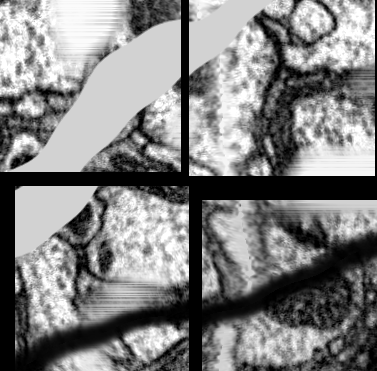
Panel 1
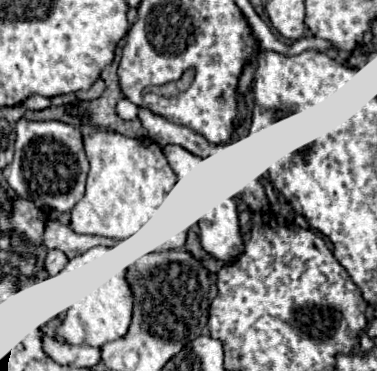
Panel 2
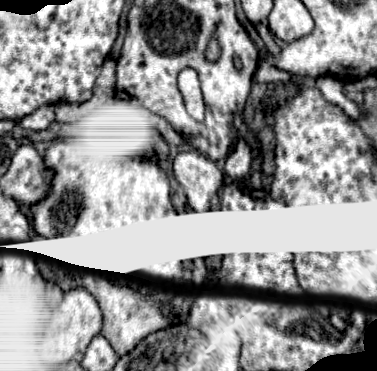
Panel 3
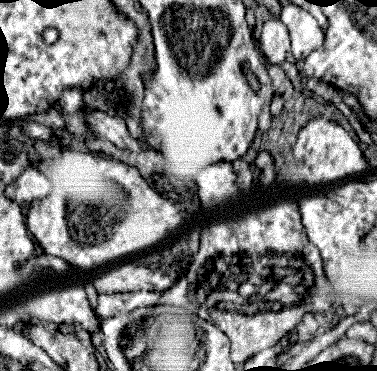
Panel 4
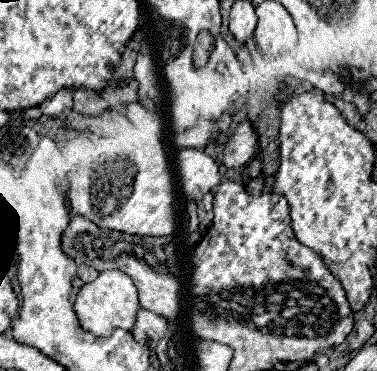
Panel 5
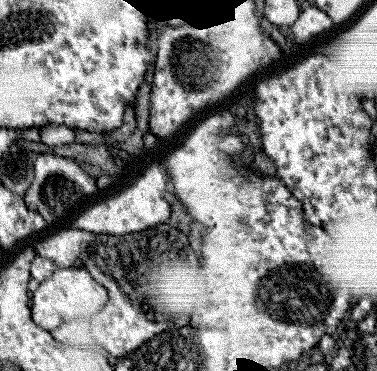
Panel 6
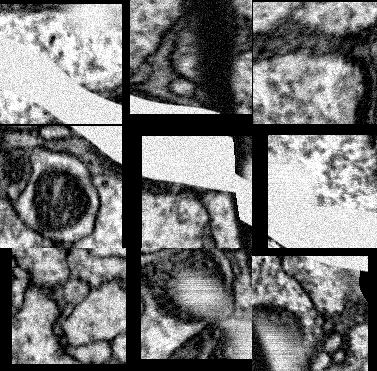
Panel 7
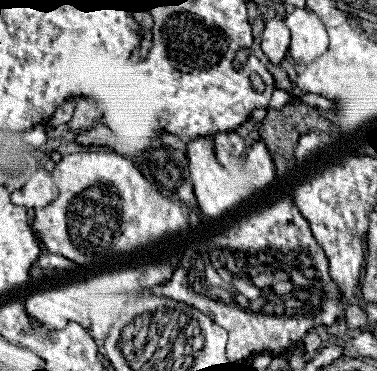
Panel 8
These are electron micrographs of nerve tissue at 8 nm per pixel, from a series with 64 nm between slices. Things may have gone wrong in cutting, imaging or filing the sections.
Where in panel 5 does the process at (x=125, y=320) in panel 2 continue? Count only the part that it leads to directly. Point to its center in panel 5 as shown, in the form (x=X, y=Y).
(x=110, y=302)

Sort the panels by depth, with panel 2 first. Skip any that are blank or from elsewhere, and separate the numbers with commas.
2, 7, 6, 1, 3, 5, 8, 4

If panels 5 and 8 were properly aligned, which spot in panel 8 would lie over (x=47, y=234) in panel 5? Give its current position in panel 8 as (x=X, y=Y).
(x=24, y=269)

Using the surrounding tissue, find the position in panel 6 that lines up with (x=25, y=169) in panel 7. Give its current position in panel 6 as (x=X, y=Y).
(x=30, y=172)

